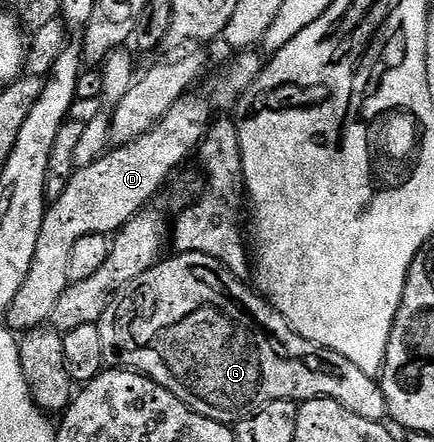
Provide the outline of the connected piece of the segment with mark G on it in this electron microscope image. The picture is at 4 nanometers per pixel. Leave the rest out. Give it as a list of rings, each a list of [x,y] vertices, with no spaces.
[[[192,251],[175,253],[172,256],[172,259],[165,260],[166,258],[164,258],[145,273],[141,273],[141,277],[129,281],[129,285],[125,285],[112,297],[111,302],[108,303],[105,309],[105,313],[101,313],[97,326],[101,333],[103,362],[108,368],[138,371],[140,375],[147,375],[157,385],[169,389],[169,393],[177,396],[185,406],[192,407],[197,413],[201,413],[210,419],[216,419],[224,425],[231,425],[236,421],[242,420],[244,416],[262,407],[264,403],[272,403],[282,399],[292,401],[332,399],[345,409],[349,409],[349,413],[357,413],[357,417],[365,417],[374,423],[383,423],[388,418],[387,407],[383,404],[383,390],[380,384],[372,376],[361,373],[361,369],[357,369],[357,365],[353,365],[353,361],[349,361],[329,349],[318,347],[316,343],[311,343],[305,337],[301,337],[288,325],[285,317],[281,317],[281,313],[275,310],[270,303],[266,301],[255,303],[256,296],[254,294],[252,294],[253,296],[245,296],[243,304],[239,304],[235,300],[234,293],[231,292],[230,285],[219,276],[221,268],[219,262],[213,257],[209,257],[205,253],[193,253]]]

